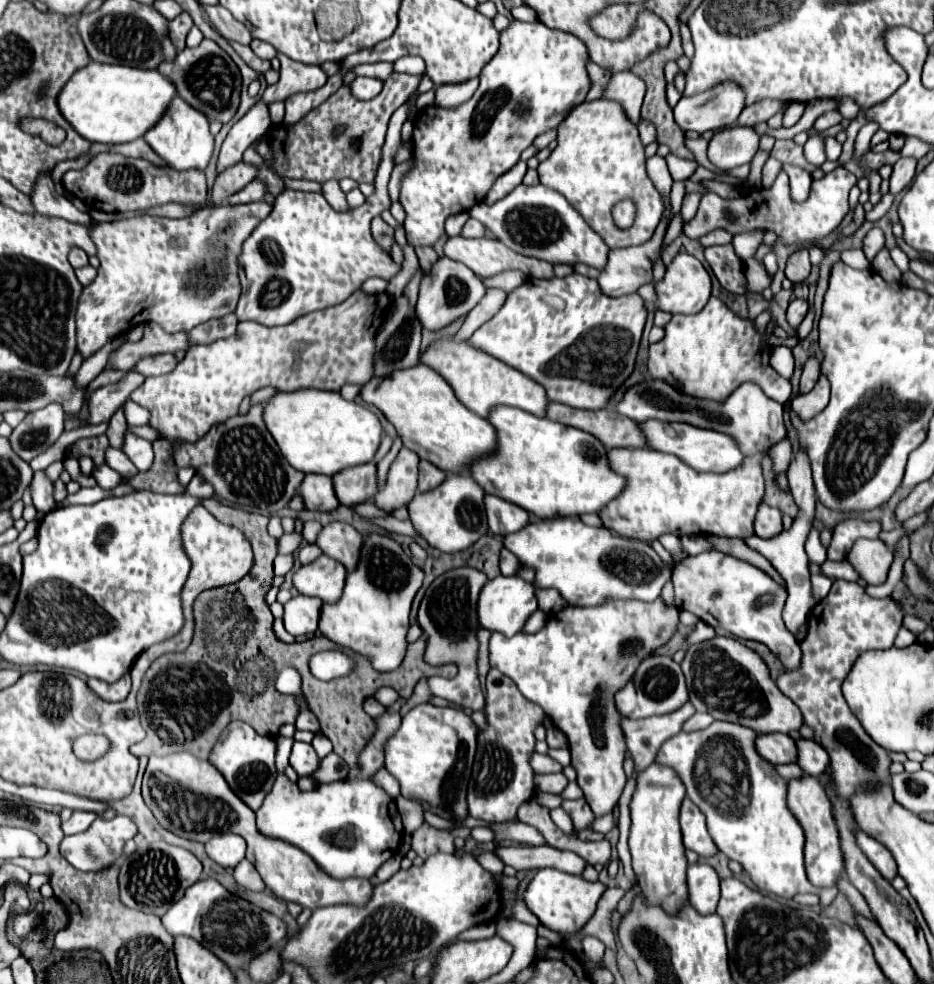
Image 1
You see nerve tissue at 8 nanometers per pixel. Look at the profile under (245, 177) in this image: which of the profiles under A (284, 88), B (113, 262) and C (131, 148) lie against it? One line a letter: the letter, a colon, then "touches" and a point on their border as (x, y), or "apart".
A: apart
B: touches (217, 206)
C: apart

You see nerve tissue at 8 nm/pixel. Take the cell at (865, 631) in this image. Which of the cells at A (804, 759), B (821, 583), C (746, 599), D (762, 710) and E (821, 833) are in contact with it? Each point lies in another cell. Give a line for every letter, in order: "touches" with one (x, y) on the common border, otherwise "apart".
A: touches (827, 754)
B: touches (828, 592)
C: touches (800, 658)
D: touches (791, 700)
E: touches (827, 791)

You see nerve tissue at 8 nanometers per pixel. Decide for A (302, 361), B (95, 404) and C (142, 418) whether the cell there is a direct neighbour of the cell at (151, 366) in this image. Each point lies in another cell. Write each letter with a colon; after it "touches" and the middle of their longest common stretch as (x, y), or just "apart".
A: touches (162, 374)
B: touches (138, 373)
C: apart

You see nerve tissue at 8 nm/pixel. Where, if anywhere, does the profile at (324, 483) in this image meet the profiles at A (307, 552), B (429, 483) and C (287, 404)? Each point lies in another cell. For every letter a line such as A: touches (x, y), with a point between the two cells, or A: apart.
A: apart
B: apart
C: touches (318, 473)

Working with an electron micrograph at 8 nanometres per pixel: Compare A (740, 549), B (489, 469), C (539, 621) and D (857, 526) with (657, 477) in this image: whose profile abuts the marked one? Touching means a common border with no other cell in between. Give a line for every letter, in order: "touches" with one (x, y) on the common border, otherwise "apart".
A: touches (724, 537)
B: touches (619, 474)
C: apart
D: apart

